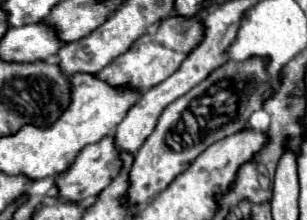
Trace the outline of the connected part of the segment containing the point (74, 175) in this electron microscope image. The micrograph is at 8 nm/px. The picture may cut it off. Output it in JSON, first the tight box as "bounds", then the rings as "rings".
{"bounds":[54,136,122,204],"rings":[[[106,136],[102,142],[82,148],[80,154],[76,156],[76,160],[68,166],[68,170],[54,178],[54,184],[58,188],[58,198],[62,198],[66,202],[74,202],[74,204],[82,204],[84,200],[96,198],[100,194],[100,190],[104,190],[110,184],[110,180],[118,174],[120,166],[122,166],[122,162],[118,160],[118,148],[114,146],[112,136]]]}

